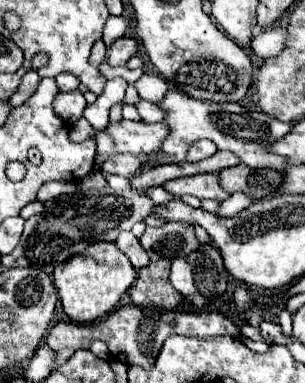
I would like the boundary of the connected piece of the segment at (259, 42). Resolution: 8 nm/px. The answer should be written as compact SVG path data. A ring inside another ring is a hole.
M275 23L275 27L263 31L261 35L253 37L251 41L251 49L255 51L257 57L275 57L281 53L283 49L283 43L285 43L285 37L287 37L287 25L283 23Z

